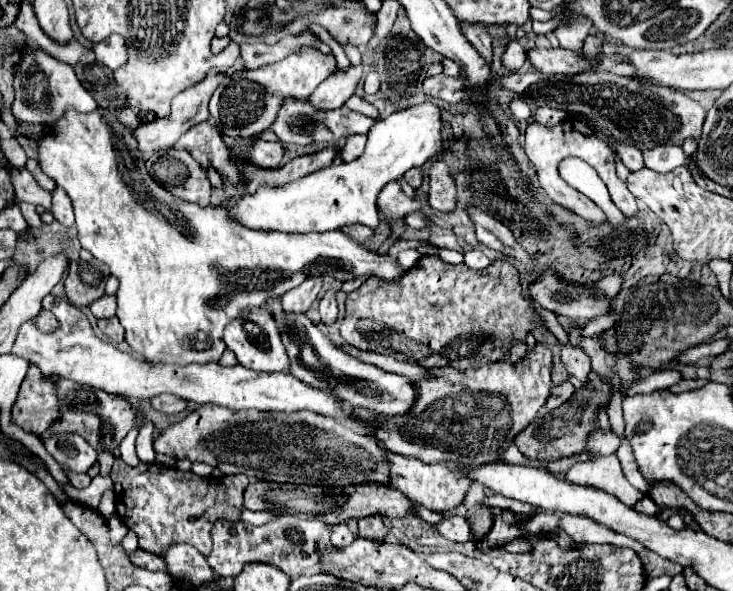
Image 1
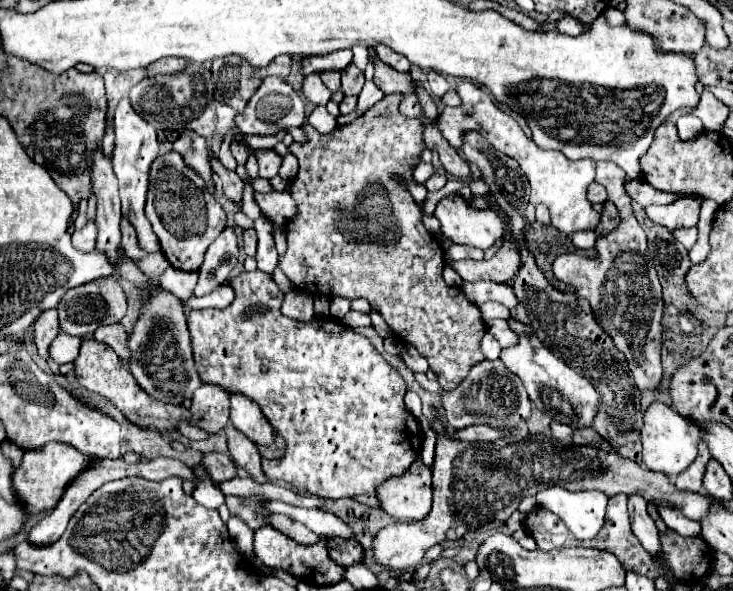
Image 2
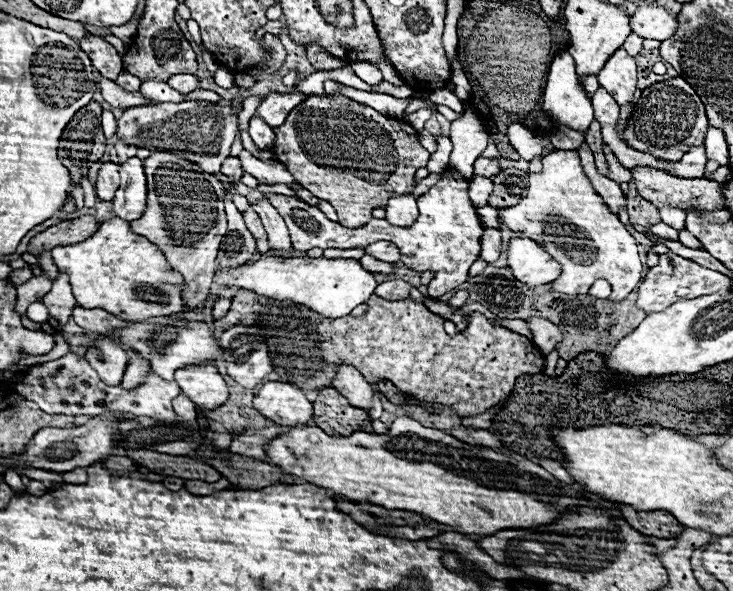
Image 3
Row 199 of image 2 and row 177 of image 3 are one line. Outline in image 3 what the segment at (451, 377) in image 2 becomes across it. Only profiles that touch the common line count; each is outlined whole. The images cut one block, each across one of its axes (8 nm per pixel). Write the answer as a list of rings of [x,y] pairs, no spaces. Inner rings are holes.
[[[338,94],[332,96],[332,100],[312,100],[310,104],[308,108],[306,100],[302,110],[296,106],[284,126],[274,130],[276,142],[272,152],[298,184],[334,206],[342,226],[360,228],[372,218],[374,208],[386,206],[390,198],[414,190],[414,172],[426,168],[430,152],[418,142],[418,132],[408,122],[388,118],[370,106]],[[326,102],[328,108],[324,108]],[[332,112],[360,116],[340,116]]]

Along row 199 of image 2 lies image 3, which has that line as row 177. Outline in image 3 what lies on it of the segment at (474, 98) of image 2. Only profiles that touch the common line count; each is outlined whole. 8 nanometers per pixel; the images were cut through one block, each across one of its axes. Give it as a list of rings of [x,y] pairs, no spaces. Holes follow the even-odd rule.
[[[554,150],[544,156],[542,170],[529,176],[528,196],[514,206],[500,208],[500,220],[514,234],[538,242],[560,264],[560,276],[550,282],[554,292],[586,294],[596,278],[604,278],[612,286],[608,300],[622,302],[644,276],[632,234],[592,188],[576,150]]]

